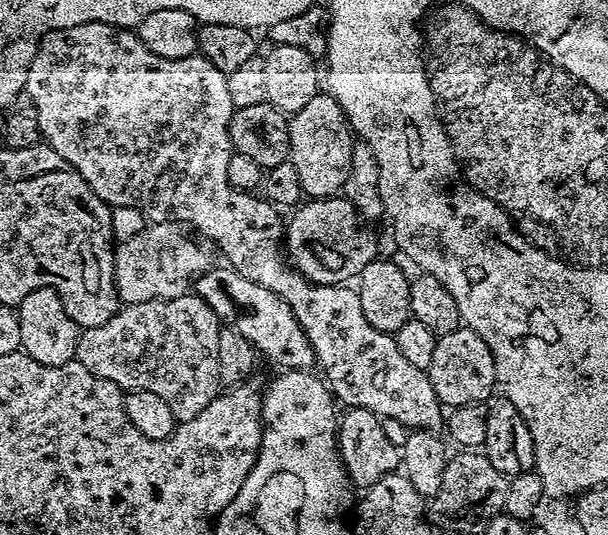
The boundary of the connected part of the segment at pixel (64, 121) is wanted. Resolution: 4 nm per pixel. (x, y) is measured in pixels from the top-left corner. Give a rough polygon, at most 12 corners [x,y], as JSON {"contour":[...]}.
{"contour":[[100,22],[25,94],[112,208],[178,222],[281,296],[344,407],[438,431],[427,372],[229,184],[227,75]]}

